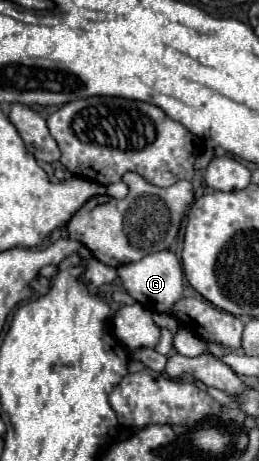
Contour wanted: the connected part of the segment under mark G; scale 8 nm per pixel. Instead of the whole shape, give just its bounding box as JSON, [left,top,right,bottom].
[117,251,183,313]

